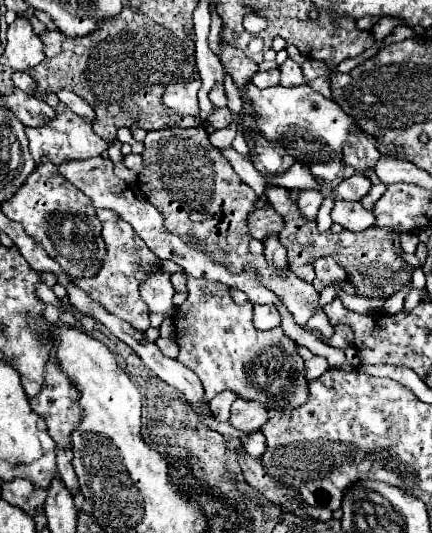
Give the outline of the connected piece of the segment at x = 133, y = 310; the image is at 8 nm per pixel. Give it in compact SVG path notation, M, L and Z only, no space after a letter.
M97 210L97 216L101 218L103 240L107 246L103 268L99 270L99 274L95 278L77 278L77 280L73 280L73 284L79 286L81 290L85 290L107 312L129 322L137 330L147 330L151 326L149 324L149 310L147 310L147 304L143 300L139 300L139 284L145 280L147 270L151 270L151 266L155 266L157 262L161 262L161 268L167 270L169 274L181 272L181 266L177 266L171 260L155 258L155 254L151 254L147 244L135 234L131 224L125 222L123 218L119 218L119 214L115 214L113 210Z

